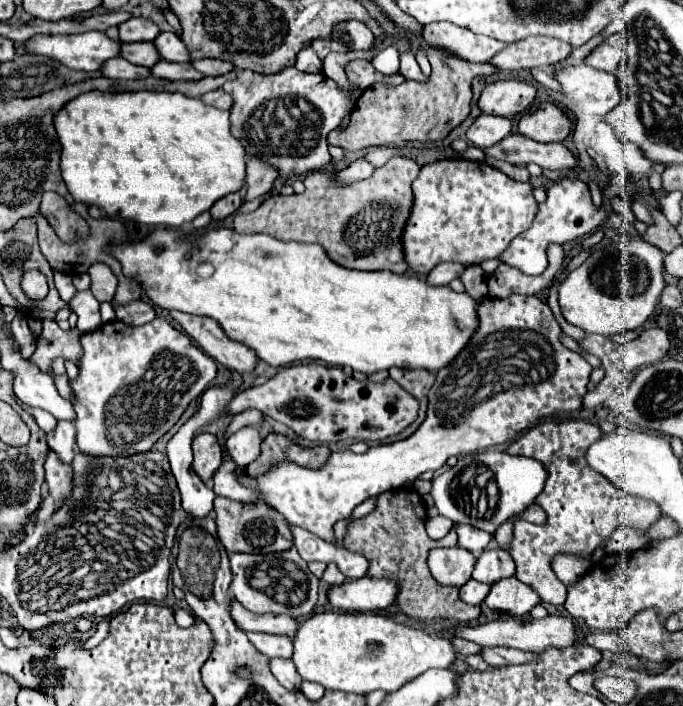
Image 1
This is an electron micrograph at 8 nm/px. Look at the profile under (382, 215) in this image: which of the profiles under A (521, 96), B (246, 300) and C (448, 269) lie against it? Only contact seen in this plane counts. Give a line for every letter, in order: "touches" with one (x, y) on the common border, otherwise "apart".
A: apart
B: touches (322, 248)
C: apart

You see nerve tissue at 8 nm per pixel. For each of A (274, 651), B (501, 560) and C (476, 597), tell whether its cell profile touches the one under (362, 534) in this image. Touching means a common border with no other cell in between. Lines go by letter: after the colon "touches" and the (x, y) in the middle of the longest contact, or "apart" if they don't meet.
A: apart
B: apart
C: touches (466, 601)

